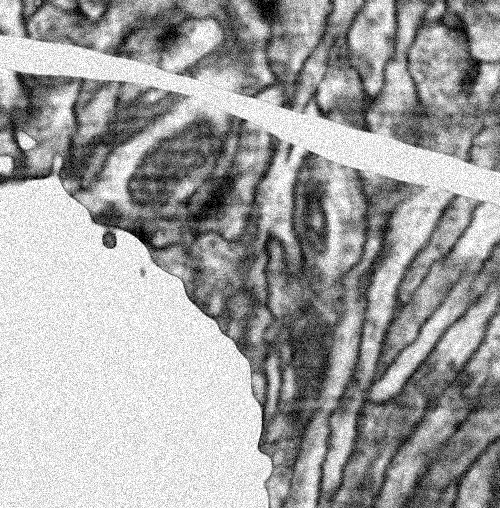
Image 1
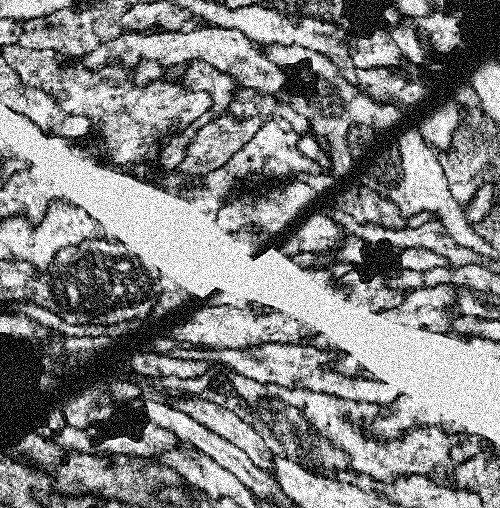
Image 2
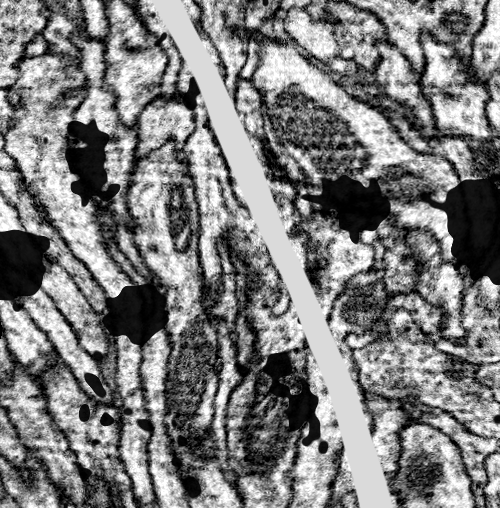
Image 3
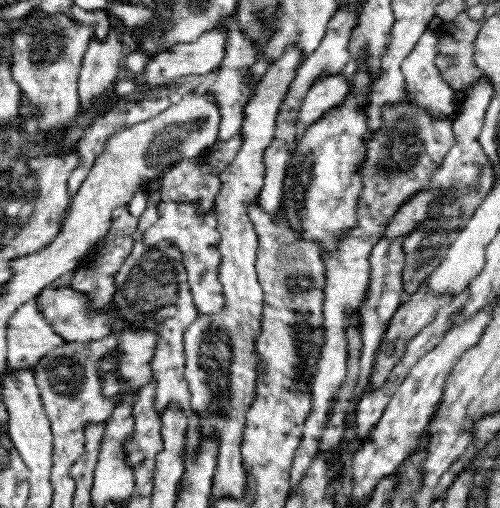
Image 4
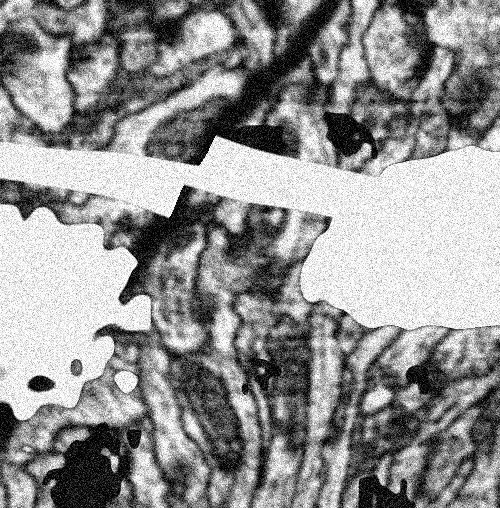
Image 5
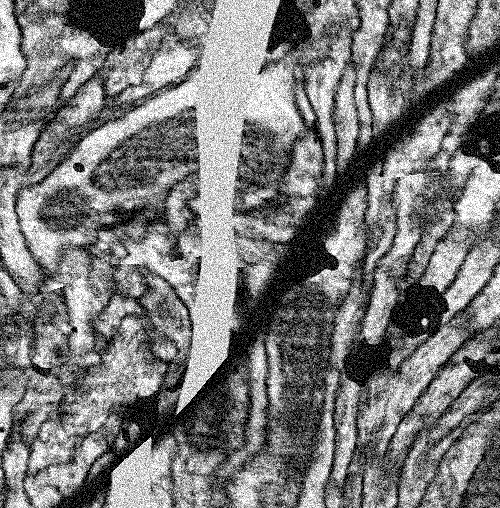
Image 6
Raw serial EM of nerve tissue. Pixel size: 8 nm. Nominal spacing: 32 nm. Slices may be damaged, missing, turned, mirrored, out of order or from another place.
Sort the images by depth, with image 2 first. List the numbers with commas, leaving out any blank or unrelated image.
2, 6, 3, 1, 5, 4

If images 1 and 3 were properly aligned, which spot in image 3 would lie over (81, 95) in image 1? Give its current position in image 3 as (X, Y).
(417, 49)

